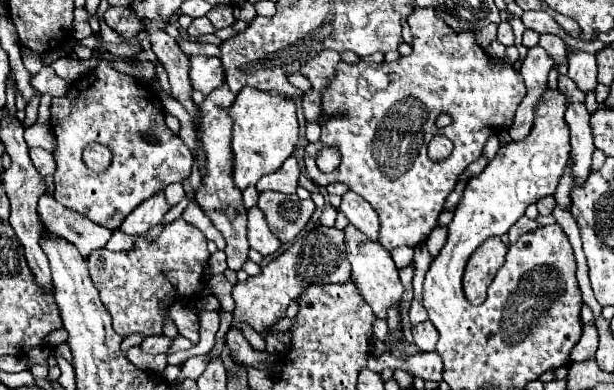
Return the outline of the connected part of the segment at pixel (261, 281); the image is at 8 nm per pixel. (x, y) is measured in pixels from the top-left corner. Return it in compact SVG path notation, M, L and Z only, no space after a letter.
M307 227L301 237L279 257L267 263L259 275L249 277L245 283L233 287L235 321L249 323L257 333L265 333L271 325L283 319L285 309L309 285L345 283L351 277L351 267L345 253L345 233L335 227Z

